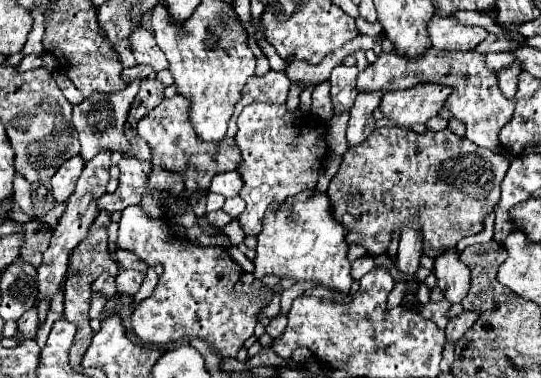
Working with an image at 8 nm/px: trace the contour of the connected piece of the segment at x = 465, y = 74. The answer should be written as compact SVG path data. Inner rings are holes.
M429 49L425 57L419 57L417 61L405 61L403 57L397 57L395 53L381 53L379 59L367 69L359 71L357 77L357 89L361 93L389 93L389 91L403 91L417 87L421 83L435 83L435 85L449 85L453 93L445 101L445 109L451 111L455 119L465 123L467 127L467 139L475 145L487 147L491 151L503 151L501 143L497 139L499 129L509 121L513 115L513 99L505 99L501 91L497 89L497 77L493 69L485 67L485 55L473 53L473 51L437 51Z

